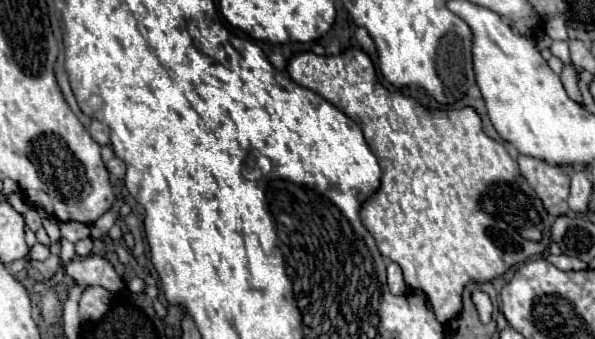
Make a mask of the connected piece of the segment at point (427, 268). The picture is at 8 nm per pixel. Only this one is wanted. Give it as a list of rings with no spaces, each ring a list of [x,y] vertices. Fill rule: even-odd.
[[[349,47],[345,49],[341,55],[329,55],[329,57],[323,57],[323,55],[315,55],[311,51],[305,51],[305,53],[299,53],[297,57],[293,57],[287,65],[287,73],[289,77],[299,83],[301,87],[309,87],[311,91],[317,91],[323,99],[327,99],[329,103],[333,103],[339,111],[343,111],[347,117],[355,119],[365,135],[365,141],[367,143],[379,143],[379,161],[381,161],[381,169],[383,169],[383,175],[381,175],[381,185],[379,189],[361,205],[361,221],[363,225],[367,227],[367,231],[373,235],[379,251],[383,257],[395,261],[401,269],[403,269],[403,279],[409,287],[413,289],[421,289],[427,297],[429,297],[429,303],[431,303],[431,309],[435,311],[437,319],[441,323],[453,319],[453,315],[457,315],[457,311],[461,311],[461,291],[465,287],[465,283],[469,281],[491,281],[499,275],[503,275],[513,263],[521,263],[525,261],[527,257],[531,255],[541,255],[545,253],[545,249],[549,247],[551,243],[551,215],[545,211],[541,199],[537,197],[537,193],[531,189],[531,185],[525,181],[523,177],[523,183],[521,183],[521,171],[517,167],[517,163],[511,159],[511,155],[507,153],[507,149],[487,137],[483,133],[483,125],[481,125],[481,117],[477,115],[477,111],[473,107],[463,107],[463,109],[451,109],[451,111],[445,111],[445,109],[427,109],[423,107],[417,99],[409,97],[409,95],[403,95],[403,93],[397,93],[397,91],[389,91],[385,89],[379,81],[377,81],[377,75],[375,75],[375,67],[369,59],[369,55],[357,47]]]

